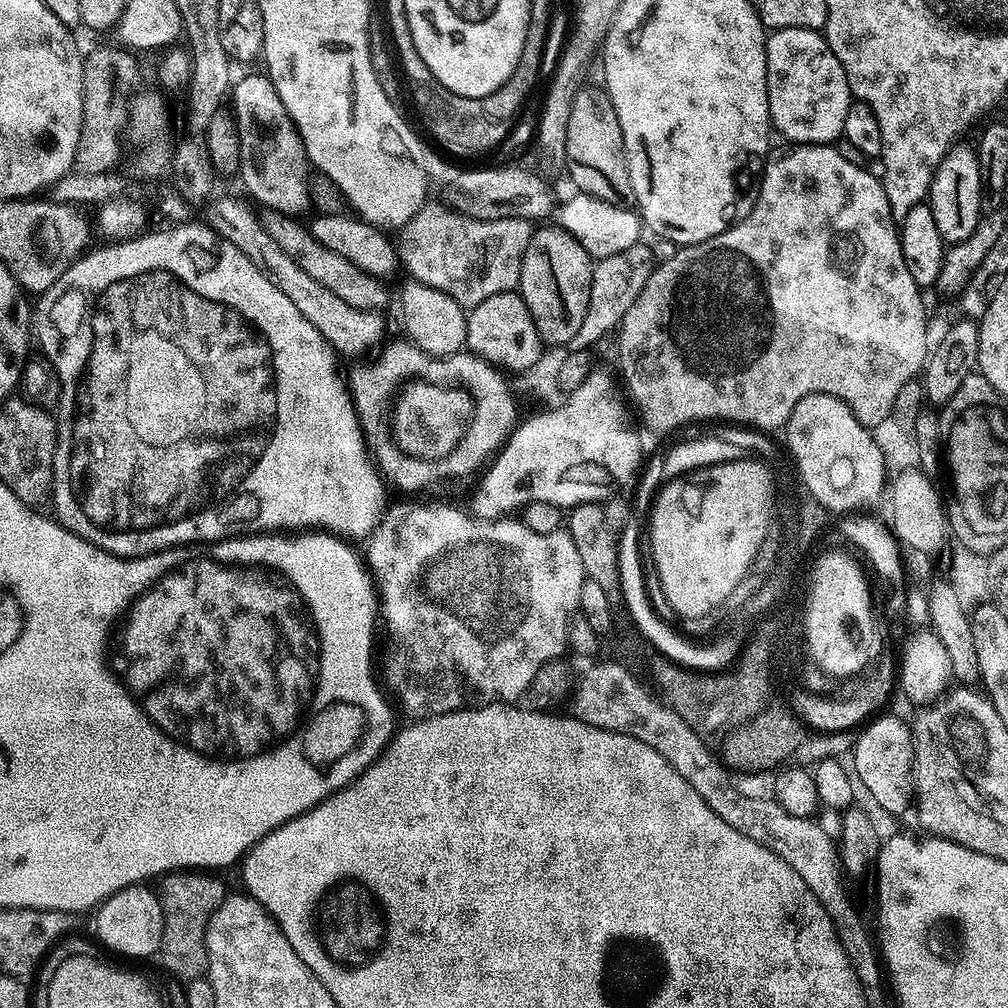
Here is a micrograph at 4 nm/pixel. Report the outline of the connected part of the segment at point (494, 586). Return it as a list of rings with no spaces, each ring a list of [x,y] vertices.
[[[432,504],[429,508],[416,508],[413,512],[389,507],[383,520],[376,525],[372,535],[367,537],[366,562],[378,583],[382,620],[383,623],[384,620],[388,623],[388,636],[392,639],[388,644],[388,653],[384,656],[382,680],[386,688],[388,683],[387,691],[396,695],[395,703],[400,703],[405,714],[413,721],[450,714],[460,708],[480,708],[483,704],[511,704],[519,701],[534,681],[538,670],[551,660],[561,659],[569,651],[568,627],[572,616],[579,609],[582,586],[586,579],[582,557],[578,555],[578,546],[574,546],[574,538],[566,530],[554,534],[534,534],[534,530],[530,530],[519,519],[512,519],[516,518],[477,520],[448,504]]]

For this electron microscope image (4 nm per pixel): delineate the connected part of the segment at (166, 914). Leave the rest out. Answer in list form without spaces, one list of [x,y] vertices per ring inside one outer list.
[[[177,870],[169,872],[159,881],[158,895],[162,906],[162,942],[159,955],[164,956],[164,964],[177,976],[181,982],[201,979],[208,970],[208,951],[206,950],[206,926],[218,910],[218,906],[224,901],[226,889],[219,880],[219,875],[205,874],[200,870]]]

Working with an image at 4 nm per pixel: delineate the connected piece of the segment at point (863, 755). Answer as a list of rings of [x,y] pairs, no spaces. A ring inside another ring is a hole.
[[[880,714],[863,725],[864,733],[855,737],[852,751],[852,767],[859,787],[868,791],[868,796],[884,812],[904,812],[913,807],[914,785],[912,783],[912,729],[896,716]]]

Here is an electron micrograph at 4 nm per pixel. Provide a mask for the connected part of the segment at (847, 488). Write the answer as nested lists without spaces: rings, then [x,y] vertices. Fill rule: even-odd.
[[[810,394],[794,406],[786,425],[788,448],[796,459],[800,480],[805,484],[807,495],[812,497],[829,513],[860,514],[864,508],[872,508],[881,503],[886,492],[886,471],[883,452],[875,441],[873,433],[850,410],[846,402],[826,394]]]

